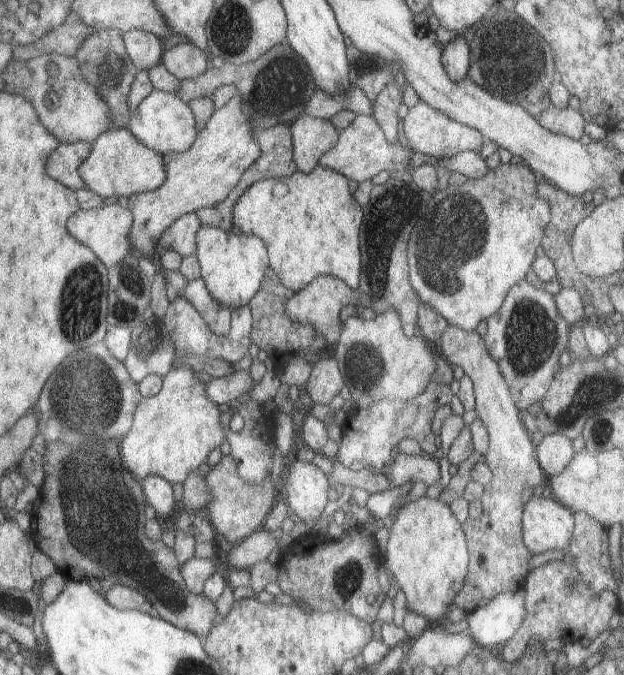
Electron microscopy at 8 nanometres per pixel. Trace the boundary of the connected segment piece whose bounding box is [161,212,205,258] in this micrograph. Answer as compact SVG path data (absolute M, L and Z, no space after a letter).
M197 212L183 216L181 220L177 220L177 224L173 224L173 228L165 232L161 240L163 250L177 250L185 254L185 258L199 254L199 232L203 226L205 224Z

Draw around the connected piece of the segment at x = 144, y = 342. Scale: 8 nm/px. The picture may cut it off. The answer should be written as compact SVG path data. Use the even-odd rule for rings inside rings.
M159 318L143 320L137 328L133 328L133 338L133 350L125 364L139 384L143 384L151 374L169 376L175 370L179 352L173 338L167 334L165 322Z

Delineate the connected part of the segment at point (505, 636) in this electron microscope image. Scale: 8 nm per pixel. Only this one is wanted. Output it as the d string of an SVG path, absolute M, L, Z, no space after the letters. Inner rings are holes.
M519 590L497 594L489 604L467 614L465 620L479 646L491 648L513 640L513 636L517 636L517 630L523 626L525 616L525 590Z

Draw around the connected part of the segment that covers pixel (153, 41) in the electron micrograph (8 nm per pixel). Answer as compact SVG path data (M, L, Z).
M133 30L125 34L125 40L129 54L135 60L135 64L141 68L141 72L143 70L151 72L153 68L163 64L167 50L165 50L165 40L159 38L157 34L147 30Z

